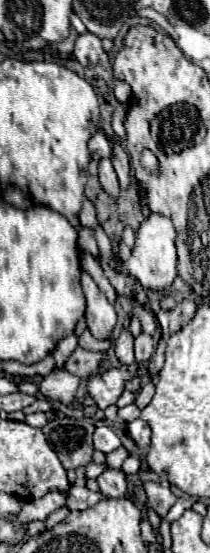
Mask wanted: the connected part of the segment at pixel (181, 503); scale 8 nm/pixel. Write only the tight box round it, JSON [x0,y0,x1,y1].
[165,498,193,523]

